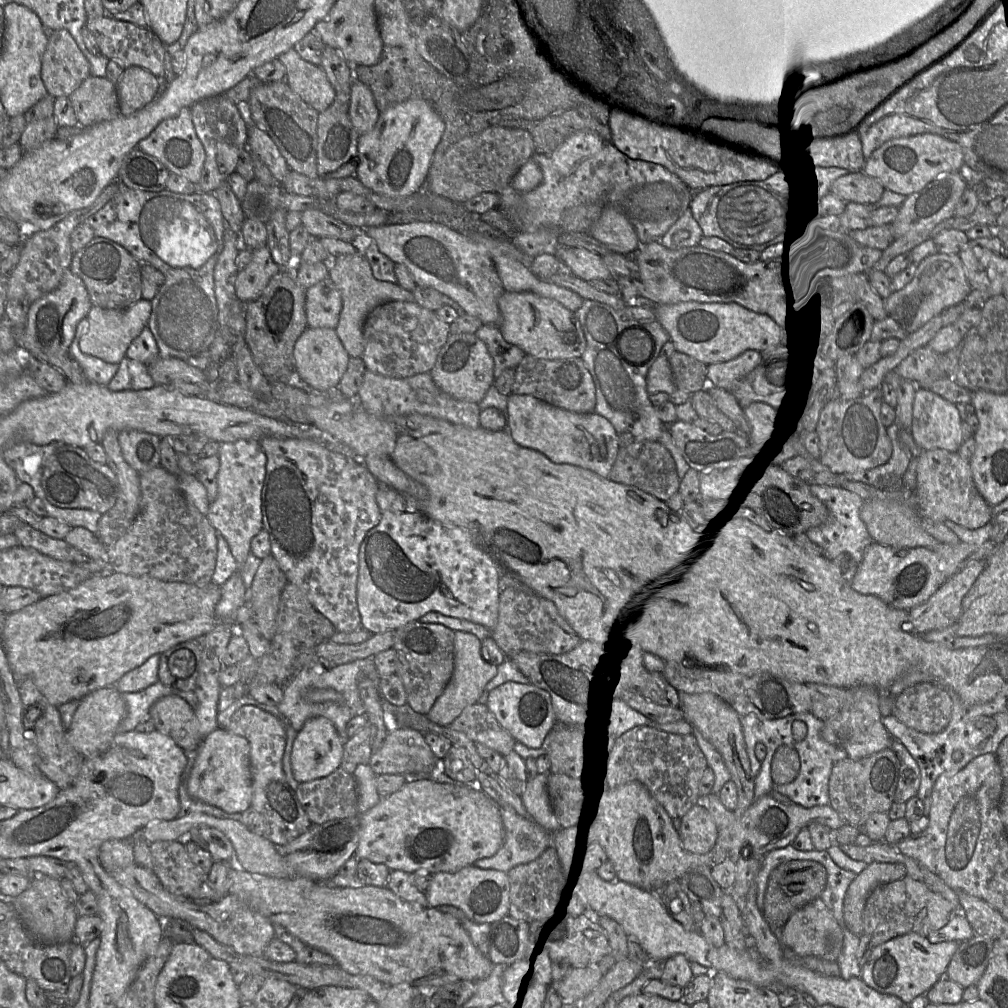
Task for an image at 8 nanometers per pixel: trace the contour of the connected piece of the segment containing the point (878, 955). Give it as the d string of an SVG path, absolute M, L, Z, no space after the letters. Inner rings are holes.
M908 933L895 937L872 949L868 962L862 967L861 979L874 990L898 997L903 1002L925 1004L922 996L942 977L954 955L957 941L931 943L927 936Z

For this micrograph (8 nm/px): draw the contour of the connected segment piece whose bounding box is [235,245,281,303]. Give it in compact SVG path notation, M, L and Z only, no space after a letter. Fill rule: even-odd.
M268 246L253 249L249 264L238 272L235 291L237 298L244 303L254 300L268 285L270 279L281 268L273 260Z

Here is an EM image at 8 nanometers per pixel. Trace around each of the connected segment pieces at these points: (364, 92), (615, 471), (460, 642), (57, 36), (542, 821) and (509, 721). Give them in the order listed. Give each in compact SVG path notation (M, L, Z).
M354 80L352 83L348 112L360 136L368 133L381 115L371 89L360 80Z
M638 440L629 446L620 447L616 461L609 477L612 481L636 486L663 500L679 489L681 477L677 465L669 449L657 440Z
M455 631L453 674L426 714L429 720L441 726L449 726L466 707L478 702L485 686L497 673L497 666L483 659L481 647L481 641L472 633Z
M69 31L49 32L41 62L41 79L47 95L69 97L90 75L89 62Z
M537 773L534 777L527 778L520 798L536 824L549 832L555 832L561 826L550 805L547 778L548 773Z
M505 682L489 692L485 704L499 725L517 742L528 748L539 748L556 724L556 716L549 693L530 682Z

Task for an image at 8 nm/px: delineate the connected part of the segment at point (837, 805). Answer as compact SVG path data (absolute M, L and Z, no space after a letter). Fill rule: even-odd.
M889 747L859 760L847 756L837 761L829 779L830 805L842 821L863 826L875 813L888 813L895 800L900 777L900 764L896 753Z

